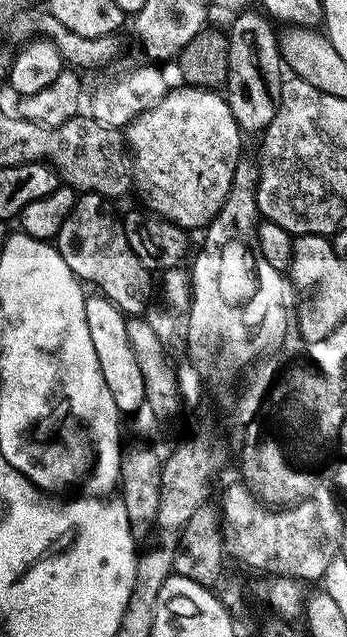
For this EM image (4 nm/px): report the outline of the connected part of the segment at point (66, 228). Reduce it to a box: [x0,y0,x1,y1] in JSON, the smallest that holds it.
[53,193,153,315]

